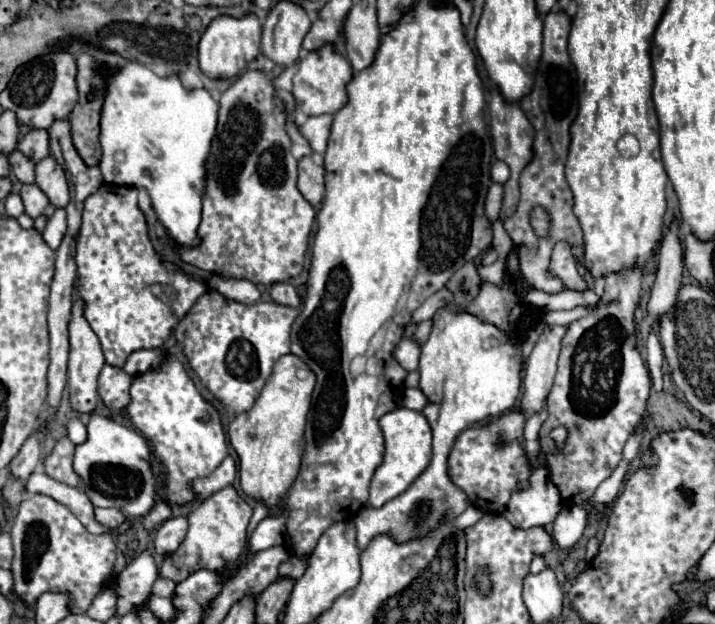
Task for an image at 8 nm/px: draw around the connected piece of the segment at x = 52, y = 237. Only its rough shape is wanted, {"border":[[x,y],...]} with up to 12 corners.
{"border":[[56,209],[44,229],[44,241],[58,249],[66,233],[64,209]]}

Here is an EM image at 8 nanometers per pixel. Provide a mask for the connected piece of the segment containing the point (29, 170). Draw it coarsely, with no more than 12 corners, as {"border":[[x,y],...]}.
{"border":[[18,149],[10,153],[14,175],[22,183],[34,183],[36,163]]}

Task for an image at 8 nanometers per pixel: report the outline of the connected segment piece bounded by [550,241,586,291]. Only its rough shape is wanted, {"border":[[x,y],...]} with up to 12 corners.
{"border":[[554,245],[550,271],[568,289],[584,291],[586,281],[576,271],[572,247]]}

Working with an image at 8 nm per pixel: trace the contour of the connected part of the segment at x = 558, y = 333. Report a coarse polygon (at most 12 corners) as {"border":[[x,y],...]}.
{"border":[[550,325],[526,361],[522,411],[542,409],[566,325]]}

